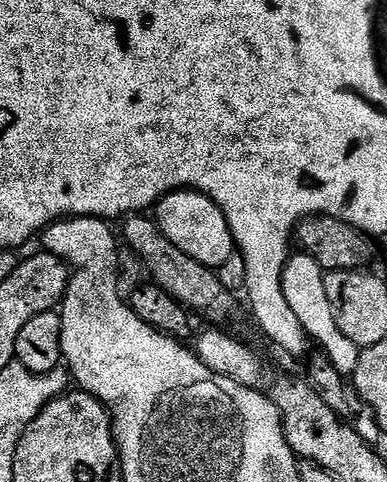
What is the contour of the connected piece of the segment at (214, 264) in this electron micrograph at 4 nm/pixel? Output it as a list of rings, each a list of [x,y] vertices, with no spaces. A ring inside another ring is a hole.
[[[187,188],[169,192],[157,201],[155,219],[167,242],[183,250],[187,258],[214,270],[221,270],[232,256],[234,259],[235,245],[227,218],[223,210],[219,210],[219,206],[215,206],[215,202],[211,202],[211,198],[207,198],[202,192]]]

